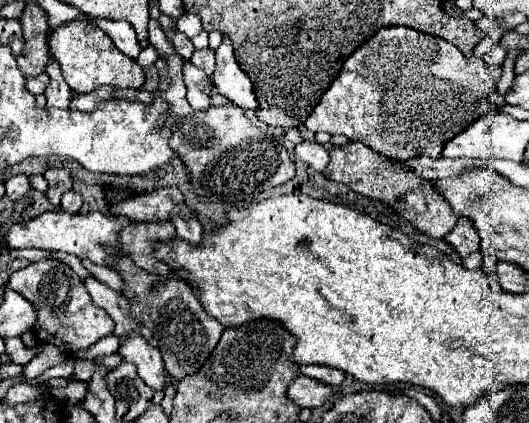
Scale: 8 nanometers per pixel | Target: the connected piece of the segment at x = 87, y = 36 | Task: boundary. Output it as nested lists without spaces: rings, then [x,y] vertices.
[[[83,21],[65,23],[65,27],[51,31],[49,33],[49,51],[59,61],[63,77],[75,93],[87,93],[101,85],[139,89],[145,81],[145,71],[141,69],[141,65],[135,59],[123,55],[113,45],[113,41],[107,37],[107,33],[97,31],[93,25],[83,23]]]

